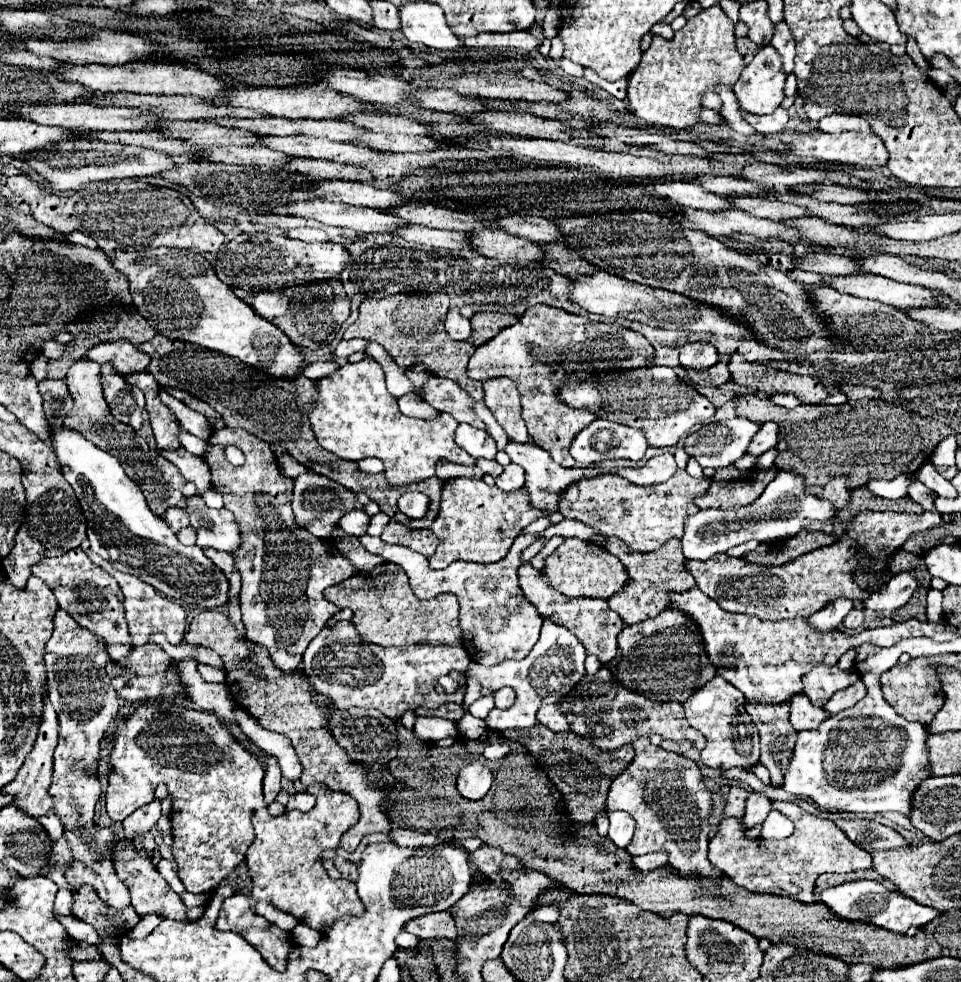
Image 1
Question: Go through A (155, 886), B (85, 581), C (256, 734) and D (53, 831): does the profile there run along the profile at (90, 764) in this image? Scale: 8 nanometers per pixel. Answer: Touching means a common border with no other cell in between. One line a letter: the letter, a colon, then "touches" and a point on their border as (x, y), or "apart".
A: touches (117, 874)
B: touches (83, 627)
C: apart
D: touches (58, 818)

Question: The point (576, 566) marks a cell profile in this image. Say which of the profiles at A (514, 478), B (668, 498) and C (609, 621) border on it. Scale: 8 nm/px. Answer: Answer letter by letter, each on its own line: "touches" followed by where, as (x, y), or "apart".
A: apart
B: touches (597, 544)
C: touches (568, 595)

